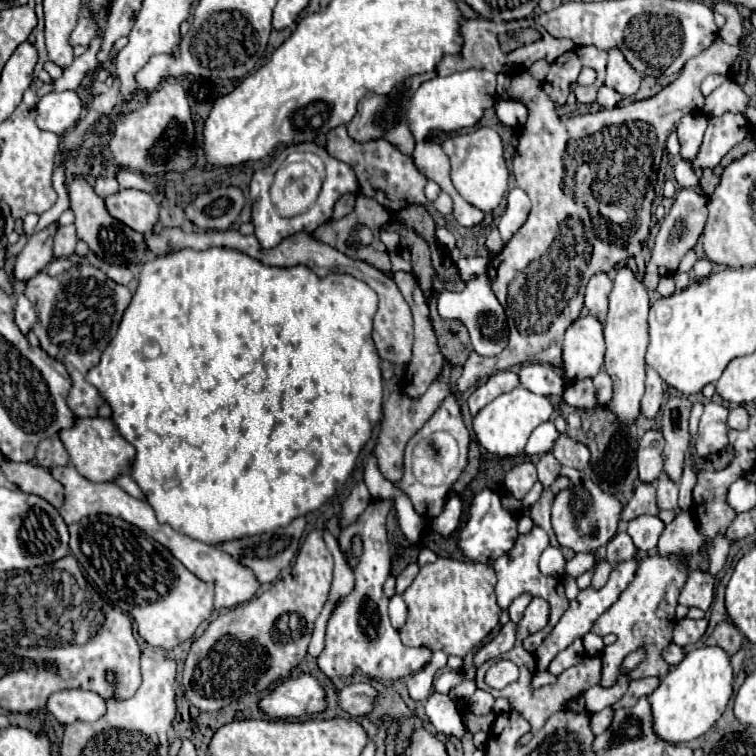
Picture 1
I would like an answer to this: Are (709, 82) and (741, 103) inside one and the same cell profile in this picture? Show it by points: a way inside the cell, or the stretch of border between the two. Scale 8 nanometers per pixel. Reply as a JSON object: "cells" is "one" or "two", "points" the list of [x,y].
{"cells":"two","points":[[706,96],[709,96],[715,89],[717,89],[717,87],[720,87],[728,78]]}

